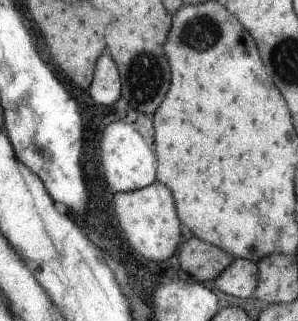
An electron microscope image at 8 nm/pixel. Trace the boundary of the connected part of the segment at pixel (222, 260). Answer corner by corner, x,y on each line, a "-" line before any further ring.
190,234
180,252
182,271
196,281
216,280
235,259
233,254

